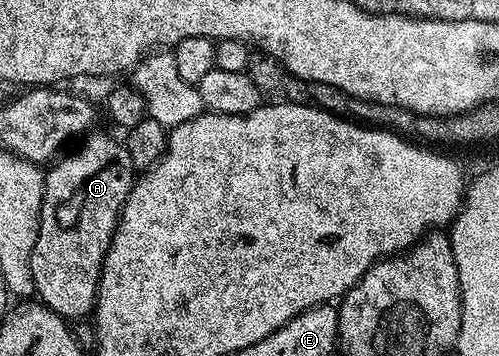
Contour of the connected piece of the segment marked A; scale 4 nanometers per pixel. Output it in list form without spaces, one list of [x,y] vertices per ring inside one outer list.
[[[87,133],[77,143],[75,154],[63,153],[51,170],[45,171],[40,224],[30,261],[34,294],[67,320],[85,319],[93,311],[102,265],[136,181],[132,156],[125,145],[110,134],[94,133]]]

